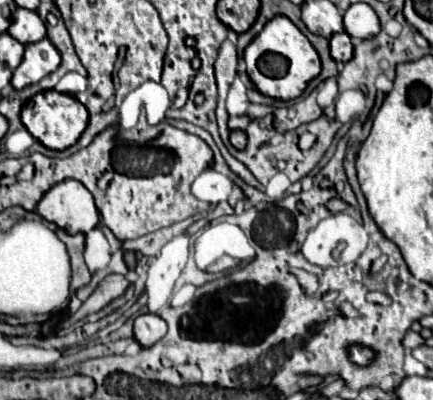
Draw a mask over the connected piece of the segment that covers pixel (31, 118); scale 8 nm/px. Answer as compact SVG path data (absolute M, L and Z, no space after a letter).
M51 89L51 91L37 93L31 99L31 105L27 105L23 109L21 119L23 119L23 125L27 127L27 131L37 141L41 141L45 147L49 147L49 149L67 149L67 147L75 145L77 139L81 137L81 133L85 131L89 113L87 113L85 105L79 103L75 97L69 97L65 93L59 93L59 91Z

